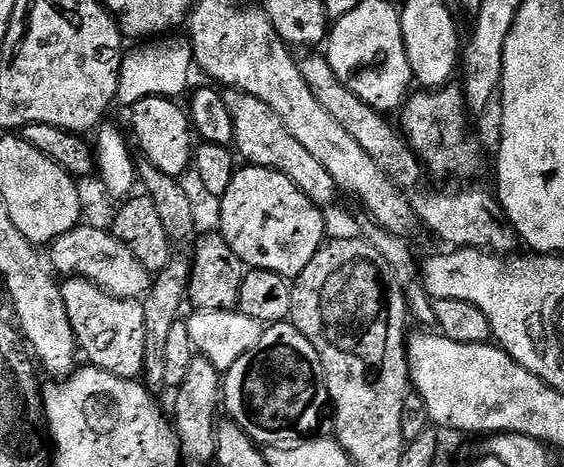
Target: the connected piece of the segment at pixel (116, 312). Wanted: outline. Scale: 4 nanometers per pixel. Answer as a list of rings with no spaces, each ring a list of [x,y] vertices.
[[[67,277],[61,283],[65,309],[73,325],[75,342],[78,350],[87,354],[86,362],[93,367],[100,367],[105,373],[113,373],[122,379],[138,380],[144,374],[145,365],[145,309],[137,299],[118,299],[105,293],[98,285],[88,279]]]

